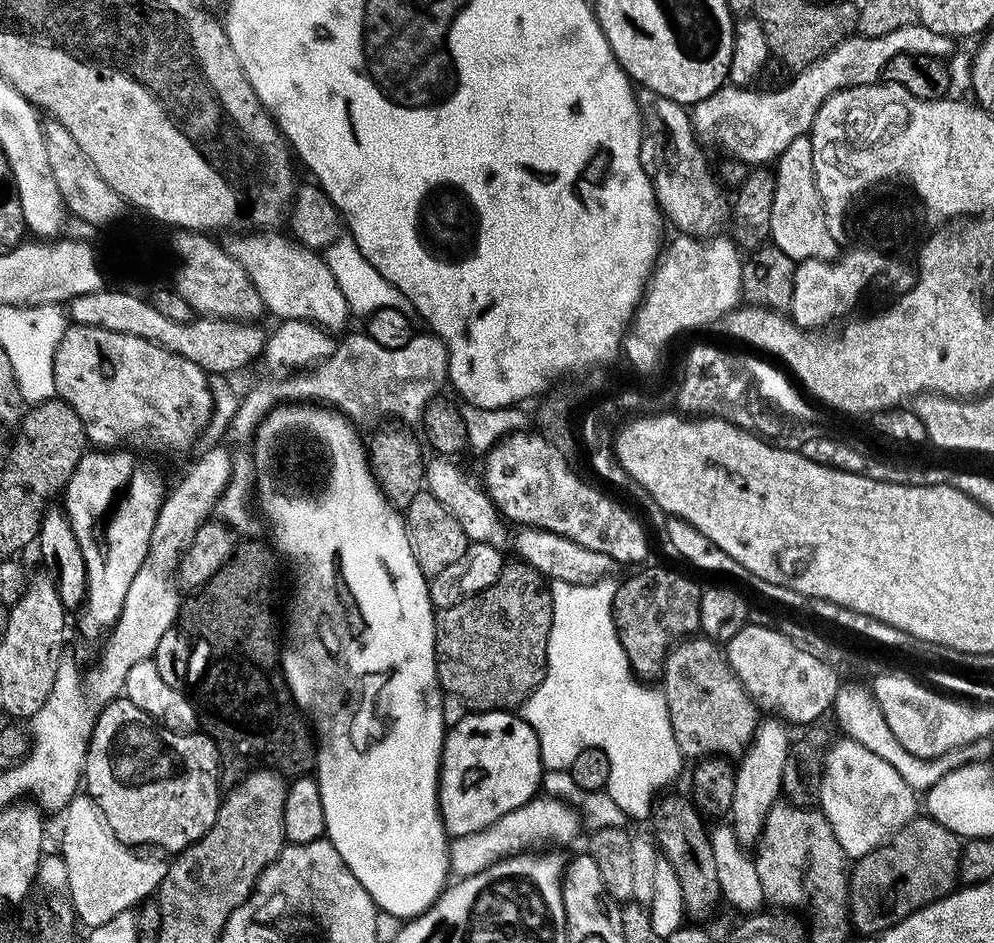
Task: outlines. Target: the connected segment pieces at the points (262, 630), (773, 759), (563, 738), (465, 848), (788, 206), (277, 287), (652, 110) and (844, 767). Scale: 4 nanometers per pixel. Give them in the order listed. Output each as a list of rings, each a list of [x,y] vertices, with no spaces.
[[[241,539],[237,543],[232,557],[213,574],[199,593],[201,595],[200,628],[208,635],[208,644],[212,647],[212,653],[208,656],[208,669],[205,670],[204,677],[201,678],[200,685],[196,688],[194,707],[199,727],[216,743],[216,749],[220,755],[220,779],[228,786],[240,783],[241,780],[245,780],[247,776],[252,772],[257,772],[260,768],[271,768],[285,777],[295,778],[311,773],[316,766],[317,741],[314,739],[314,732],[309,721],[302,715],[296,701],[292,698],[292,691],[288,688],[282,667],[282,644],[279,639],[276,641],[276,616],[268,609],[272,604],[272,596],[268,593],[268,587],[271,586],[272,580],[268,576],[272,576],[276,572],[277,557],[267,543],[264,543],[265,545],[262,543],[259,539]]]
[[[780,718],[761,719],[756,736],[747,752],[739,757],[734,782],[734,802],[730,813],[730,825],[737,838],[745,846],[752,846],[764,835],[766,814],[781,799],[782,770],[786,770],[786,758],[790,747],[789,725]]]
[[[612,578],[593,584],[555,582],[551,585],[552,625],[546,674],[524,701],[522,715],[538,738],[540,763],[545,769],[563,772],[571,769],[580,749],[602,749],[606,758],[610,758],[608,796],[618,802],[618,810],[622,810],[629,821],[647,821],[652,815],[654,801],[667,789],[664,787],[675,782],[684,764],[686,768],[686,758],[678,750],[678,742],[674,742],[674,730],[670,726],[668,703],[663,691],[638,679],[632,671],[626,650],[620,645],[620,636],[612,617],[616,585],[617,581]]]
[[[542,794],[532,797],[514,811],[504,814],[502,818],[485,830],[476,831],[474,834],[457,836],[449,845],[449,871],[453,877],[464,879],[492,867],[509,856],[519,855],[523,852],[549,847],[550,843],[568,844],[580,832],[582,818],[579,811],[555,796]]]
[[[808,136],[794,138],[794,142],[790,142],[790,146],[786,146],[786,150],[778,158],[774,173],[776,189],[768,223],[771,243],[795,262],[812,257],[832,260],[837,255],[836,236],[828,227],[823,193],[817,188],[811,139]]]
[[[260,230],[252,234],[256,236],[240,236],[230,244],[232,256],[246,270],[250,282],[254,282],[269,313],[273,312],[281,321],[312,321],[336,334],[350,318],[350,311],[325,257],[319,251],[306,248],[295,239],[279,236],[278,233],[276,230]]]
[[[640,88],[636,92],[636,103],[640,105],[640,115],[647,131],[649,128],[656,139],[657,150],[664,152],[664,156],[657,158],[656,172],[654,168],[652,176],[661,213],[669,221],[672,219],[680,227],[681,233],[701,238],[711,237],[719,229],[716,227],[723,220],[729,219],[730,200],[724,197],[719,182],[712,180],[708,173],[708,160],[703,152],[705,149],[692,126],[689,109],[670,98],[662,98],[662,94],[649,88]]]
[[[840,738],[828,750],[824,763],[824,781],[818,797],[819,811],[830,822],[830,830],[834,830],[834,838],[838,838],[838,846],[850,858],[859,858],[870,854],[878,846],[888,842],[895,832],[900,832],[917,819],[917,793],[890,766],[890,762],[882,762],[878,754],[872,754],[854,740]]]

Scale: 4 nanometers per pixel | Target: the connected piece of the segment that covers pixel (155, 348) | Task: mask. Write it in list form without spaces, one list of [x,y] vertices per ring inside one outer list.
[[[72,324],[57,344],[53,368],[55,395],[66,401],[78,418],[82,418],[89,445],[100,450],[124,446],[120,444],[126,443],[135,432],[149,428],[156,432],[152,436],[154,443],[172,452],[184,452],[196,439],[201,439],[212,416],[209,373],[154,342],[146,342],[146,338],[134,338],[134,334],[114,334],[114,330],[102,330],[98,326]]]

